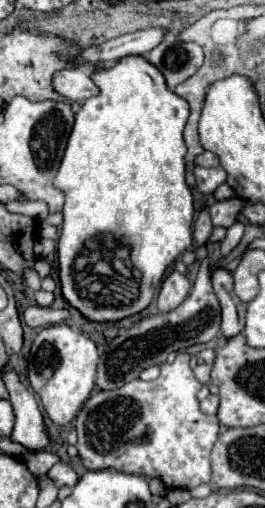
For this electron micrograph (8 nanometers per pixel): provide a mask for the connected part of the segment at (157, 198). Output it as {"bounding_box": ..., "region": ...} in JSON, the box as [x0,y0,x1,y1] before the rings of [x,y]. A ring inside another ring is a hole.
{"bounding_box":[54,56,194,322],"region":[[[136,56],[136,58],[122,58],[120,62],[116,62],[112,68],[102,68],[98,70],[94,76],[94,82],[98,84],[100,88],[100,94],[94,96],[94,98],[88,98],[80,110],[76,112],[76,122],[74,122],[74,128],[72,128],[72,134],[68,138],[68,146],[66,146],[66,152],[64,152],[64,158],[62,158],[62,164],[60,164],[60,170],[58,170],[58,176],[54,178],[54,186],[58,190],[64,192],[66,196],[66,204],[64,204],[64,224],[62,224],[62,232],[60,232],[60,238],[58,238],[58,268],[60,268],[60,290],[62,290],[62,298],[72,306],[76,308],[86,320],[90,322],[118,322],[122,318],[128,318],[128,316],[134,316],[134,314],[140,314],[144,308],[148,308],[148,304],[152,302],[156,290],[158,290],[158,284],[162,282],[162,276],[166,274],[168,266],[184,252],[192,246],[192,220],[194,220],[194,198],[192,198],[192,192],[190,188],[186,186],[186,165],[184,154],[186,154],[186,146],[184,146],[184,140],[182,140],[182,130],[184,130],[184,124],[188,120],[188,102],[184,102],[184,98],[176,96],[172,90],[168,90],[166,82],[164,82],[164,76],[148,62],[144,60],[142,56]],[[100,234],[112,234],[114,240],[120,244],[120,246],[126,246],[130,250],[128,258],[130,258],[130,264],[132,266],[96,266],[92,260],[88,260],[88,256],[82,256],[84,250],[88,248],[88,244],[92,244],[92,240]]]}

